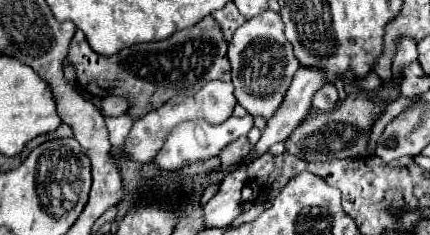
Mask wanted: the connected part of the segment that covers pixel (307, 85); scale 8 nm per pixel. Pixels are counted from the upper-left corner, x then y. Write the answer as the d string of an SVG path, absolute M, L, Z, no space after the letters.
M298 68L294 74L294 80L286 92L284 102L274 112L274 116L268 120L266 130L262 132L260 140L254 146L256 156L264 156L272 144L284 142L286 136L300 124L300 120L306 116L312 104L314 92L322 86L322 72L310 72L310 68Z

